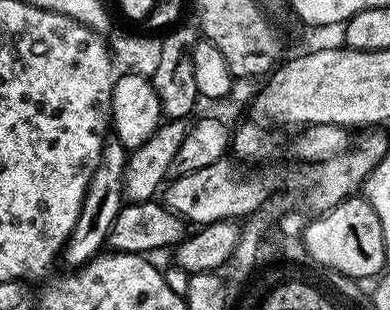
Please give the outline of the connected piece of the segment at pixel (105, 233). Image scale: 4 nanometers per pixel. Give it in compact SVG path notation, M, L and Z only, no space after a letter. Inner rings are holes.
M110 136L103 141L100 164L96 172L92 172L92 180L86 189L76 224L72 228L69 240L62 247L60 262L70 266L66 268L85 267L107 243L112 224L124 205L124 168L127 157L128 152L118 138Z

